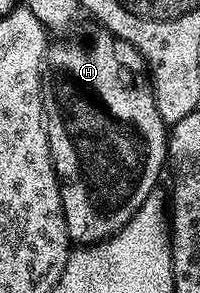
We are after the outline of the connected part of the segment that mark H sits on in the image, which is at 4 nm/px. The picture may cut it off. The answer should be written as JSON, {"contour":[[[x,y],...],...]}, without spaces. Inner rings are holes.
{"contour":[[[100,27],[94,28],[94,33],[90,35],[89,41],[61,41],[65,39],[57,39],[57,41],[48,46],[45,55],[45,67],[41,75],[41,102],[43,103],[43,113],[45,115],[45,130],[47,131],[47,139],[49,140],[49,150],[51,151],[51,159],[53,160],[53,166],[57,172],[57,181],[61,184],[61,202],[63,203],[63,215],[65,216],[65,222],[67,223],[67,231],[69,232],[70,242],[76,243],[78,246],[82,245],[98,245],[100,241],[106,241],[108,237],[114,237],[114,235],[121,230],[121,228],[127,224],[135,215],[135,211],[139,211],[139,207],[148,197],[154,196],[155,190],[153,189],[157,185],[157,176],[160,175],[161,169],[166,168],[167,165],[167,126],[165,120],[159,115],[159,107],[155,107],[155,99],[153,98],[153,86],[151,84],[151,78],[146,70],[145,61],[139,55],[139,51],[135,46],[127,43],[123,39],[119,39],[114,33],[109,32],[108,29],[102,29]]]}

